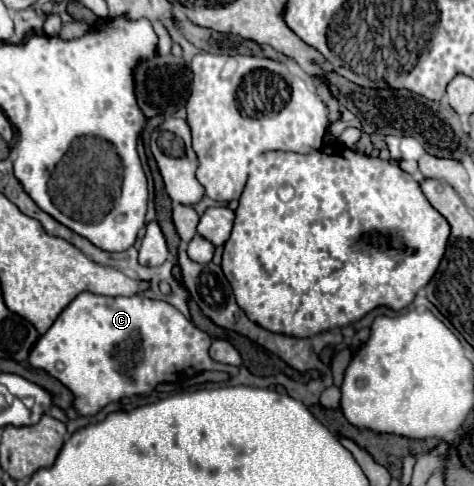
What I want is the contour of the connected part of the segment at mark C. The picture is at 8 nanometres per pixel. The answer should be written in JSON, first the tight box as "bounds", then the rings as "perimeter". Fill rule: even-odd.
{"bounds":[30,293,238,415],"perimeter":[[[80,293],[60,315],[58,319],[54,321],[54,325],[38,339],[36,347],[30,351],[30,365],[36,367],[36,369],[44,369],[46,373],[50,373],[52,377],[56,377],[62,385],[66,385],[70,389],[70,393],[74,395],[74,409],[78,415],[96,415],[98,409],[102,409],[104,405],[108,403],[114,403],[114,401],[120,401],[124,397],[132,397],[132,395],[142,395],[142,393],[150,393],[150,389],[154,389],[158,383],[166,383],[166,381],[180,381],[182,377],[194,377],[196,373],[200,371],[224,371],[228,375],[238,375],[238,367],[232,367],[232,365],[222,365],[222,363],[216,363],[210,359],[208,355],[208,349],[210,349],[210,343],[212,339],[200,331],[198,327],[194,327],[176,307],[172,307],[170,303],[166,301],[158,301],[158,299],[146,299],[142,295],[132,295],[132,297],[104,297],[104,295],[94,295],[94,293]]]}

